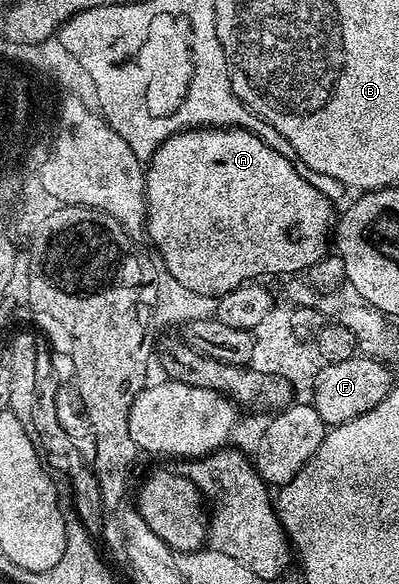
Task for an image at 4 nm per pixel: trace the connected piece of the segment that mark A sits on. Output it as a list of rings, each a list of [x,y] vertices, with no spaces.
[[[188,128],[186,132],[178,132],[159,147],[145,168],[147,174],[147,185],[149,186],[149,201],[151,202],[151,232],[158,240],[159,248],[162,248],[166,256],[167,264],[171,271],[183,284],[190,285],[190,288],[199,289],[199,292],[207,292],[212,298],[218,298],[237,290],[242,284],[254,281],[256,278],[267,278],[263,276],[283,276],[288,274],[303,274],[323,256],[328,255],[329,241],[333,236],[333,216],[331,220],[331,208],[333,202],[321,190],[309,186],[305,178],[273,146],[269,146],[255,132],[247,128]]]

